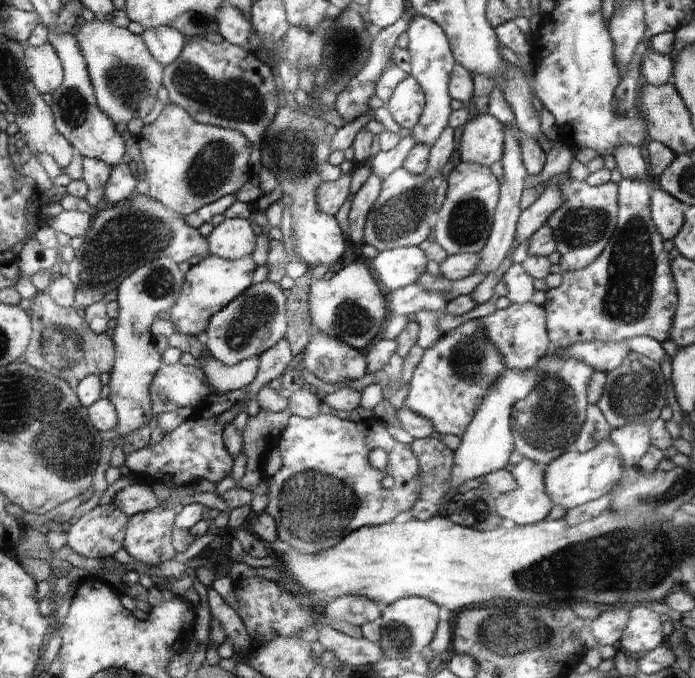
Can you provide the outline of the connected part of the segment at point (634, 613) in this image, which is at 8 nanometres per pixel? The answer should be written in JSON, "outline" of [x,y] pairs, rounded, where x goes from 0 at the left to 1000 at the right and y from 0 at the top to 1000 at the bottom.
{"outline":[[[914,892],[905,901],[905,914],[888,954],[909,968],[944,956],[958,945],[953,934],[950,907],[931,892]]]}

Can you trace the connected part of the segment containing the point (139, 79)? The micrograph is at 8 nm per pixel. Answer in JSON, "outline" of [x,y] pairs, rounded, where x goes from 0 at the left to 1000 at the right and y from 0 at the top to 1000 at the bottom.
{"outline":[[[138,28],[111,35],[106,49],[125,87],[140,155],[167,183],[207,174],[224,153],[224,137],[235,124],[235,96],[217,81],[206,55],[190,49],[184,40]]]}

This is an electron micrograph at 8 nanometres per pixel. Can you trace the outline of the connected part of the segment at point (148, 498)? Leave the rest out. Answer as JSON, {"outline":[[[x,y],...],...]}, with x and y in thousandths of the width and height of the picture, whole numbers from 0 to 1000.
{"outline":[[[197,709],[170,726],[163,742],[183,763],[193,761],[199,755],[222,752],[222,749],[237,743],[227,736],[227,732],[222,730],[214,712],[209,714]]]}

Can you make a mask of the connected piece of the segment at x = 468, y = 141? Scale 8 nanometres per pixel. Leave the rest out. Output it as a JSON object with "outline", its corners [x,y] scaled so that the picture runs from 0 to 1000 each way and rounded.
{"outline":[[[705,167],[686,168],[668,184],[659,212],[665,237],[705,246],[724,235],[728,189]]]}

